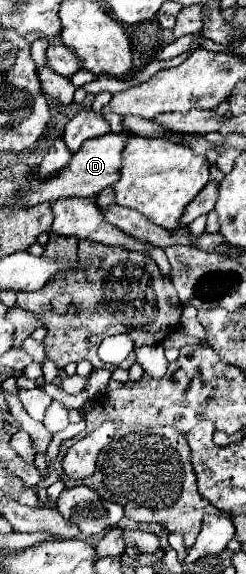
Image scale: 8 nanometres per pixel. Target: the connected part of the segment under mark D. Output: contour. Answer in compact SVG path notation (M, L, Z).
M105 133L103 137L85 141L81 145L81 151L77 151L77 155L73 155L71 163L63 171L59 171L49 181L43 181L43 183L33 181L31 189L27 189L25 205L37 205L37 203L61 199L61 197L89 197L89 195L93 197L101 189L117 183L121 177L121 153L123 153L129 137L131 137L129 133Z

